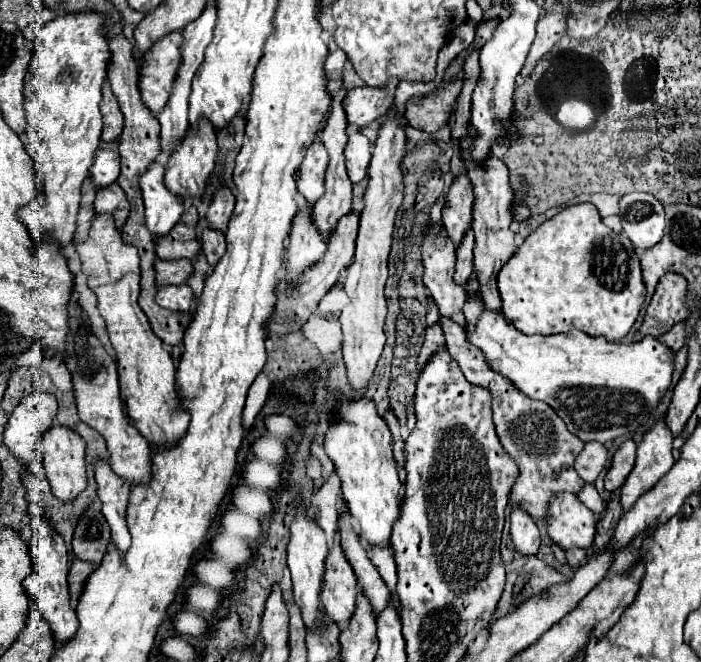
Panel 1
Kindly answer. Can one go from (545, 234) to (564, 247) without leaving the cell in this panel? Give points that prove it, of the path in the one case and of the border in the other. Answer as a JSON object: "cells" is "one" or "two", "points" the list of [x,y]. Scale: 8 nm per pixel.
{"cells":"one","points":[[556,243]]}

